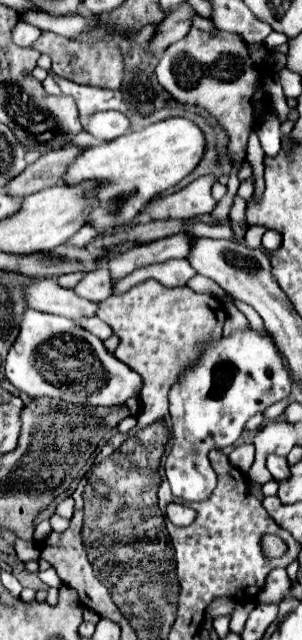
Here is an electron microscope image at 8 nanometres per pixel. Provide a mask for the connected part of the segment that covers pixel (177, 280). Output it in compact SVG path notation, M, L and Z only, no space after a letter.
M182 258L182 260L166 260L162 264L152 264L152 266L138 268L132 274L118 280L116 294L122 294L130 286L134 286L134 284L138 284L142 280L148 280L148 278L156 278L158 282L164 282L166 286L182 286L196 274L198 272L192 272L192 264L188 264L186 258Z

